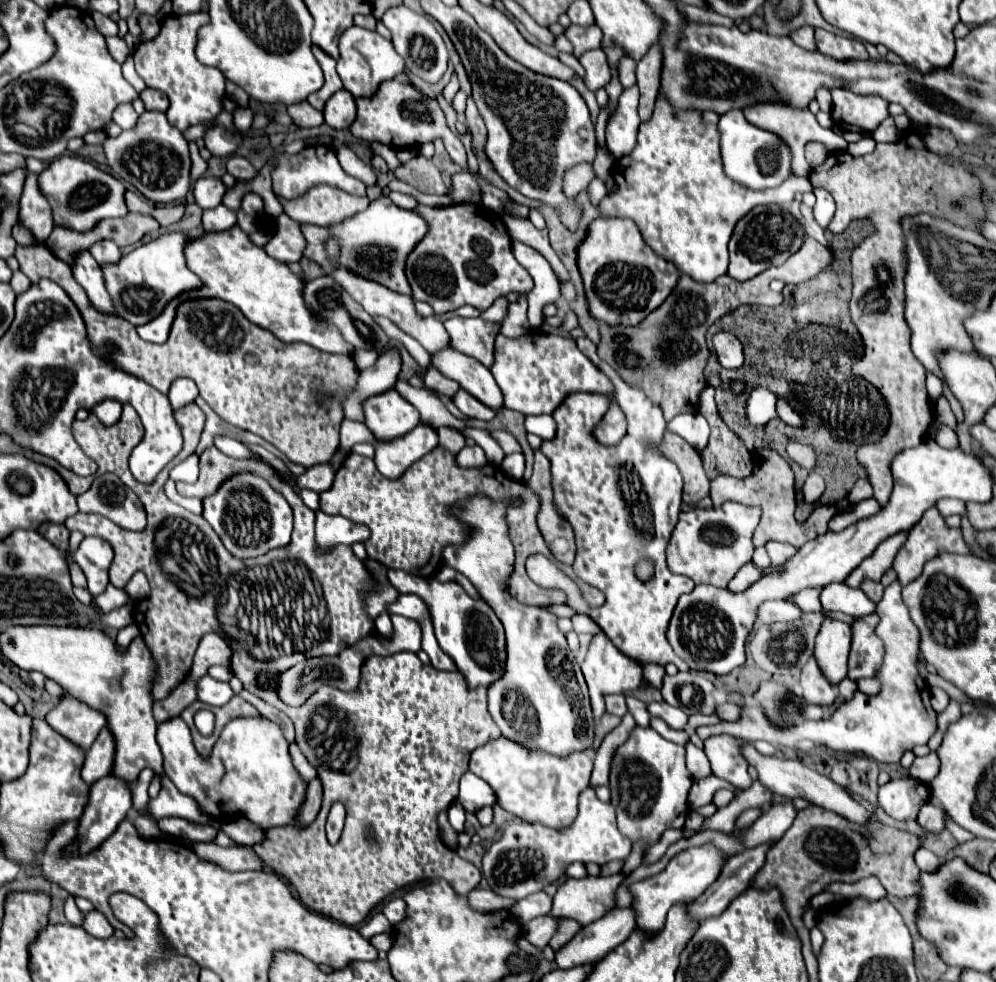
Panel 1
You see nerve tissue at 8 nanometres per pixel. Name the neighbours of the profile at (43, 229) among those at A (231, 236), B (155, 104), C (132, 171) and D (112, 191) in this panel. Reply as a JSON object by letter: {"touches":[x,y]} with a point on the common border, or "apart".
{"A":"apart","B":"apart","C":"apart","D":{"touches":[47,199]}}

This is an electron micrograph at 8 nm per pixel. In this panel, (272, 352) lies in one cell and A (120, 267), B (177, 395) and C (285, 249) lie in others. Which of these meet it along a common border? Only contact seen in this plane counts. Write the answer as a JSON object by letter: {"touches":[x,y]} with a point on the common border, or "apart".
{"A":{"touches":[125,319]},"B":{"touches":[185,377]},"C":"apart"}

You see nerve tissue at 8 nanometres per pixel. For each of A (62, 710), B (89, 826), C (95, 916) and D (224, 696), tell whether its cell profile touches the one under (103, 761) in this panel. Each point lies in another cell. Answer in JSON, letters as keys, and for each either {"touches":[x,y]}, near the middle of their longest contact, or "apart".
{"A":{"touches":[95,738]},"B":{"touches":[99,779]},"C":"apart","D":"apart"}

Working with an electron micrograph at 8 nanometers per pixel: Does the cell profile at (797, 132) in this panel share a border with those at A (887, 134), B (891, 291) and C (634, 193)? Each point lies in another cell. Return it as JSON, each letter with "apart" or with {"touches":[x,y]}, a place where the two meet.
{"A":"apart","B":{"touches":[838,150]},"C":{"touches":[799,175]}}

